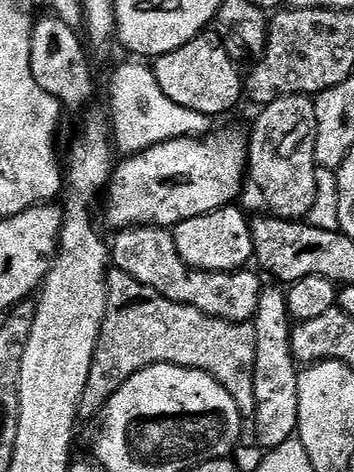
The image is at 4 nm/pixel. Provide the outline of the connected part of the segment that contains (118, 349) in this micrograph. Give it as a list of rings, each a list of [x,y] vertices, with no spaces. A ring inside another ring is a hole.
[[[108,272],[108,304],[100,325],[90,377],[82,393],[79,418],[95,420],[104,406],[138,373],[159,363],[189,367],[214,377],[234,397],[241,420],[255,416],[254,361],[256,360],[256,329],[251,322],[231,323],[202,313],[190,305],[170,301],[154,289],[134,281],[126,273]]]

